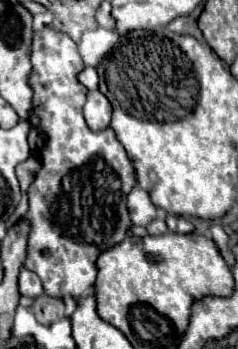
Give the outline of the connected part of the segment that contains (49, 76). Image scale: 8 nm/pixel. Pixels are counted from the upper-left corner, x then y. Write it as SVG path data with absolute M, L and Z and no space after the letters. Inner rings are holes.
M44 27L36 33L32 43L32 75L30 83L34 87L34 113L40 117L40 133L44 145L40 149L40 171L34 175L34 181L28 189L28 211L24 221L30 223L26 261L18 277L20 293L26 297L42 295L42 285L46 295L62 299L66 295L84 298L95 294L97 277L96 257L108 247L120 243L130 229L130 217L126 209L126 195L136 185L136 175L132 163L116 139L114 131L108 127L104 131L90 131L84 117L82 105L86 103L88 89L78 83L76 73L84 69L78 45L62 31L54 27Z

